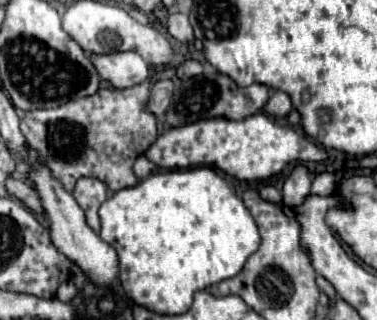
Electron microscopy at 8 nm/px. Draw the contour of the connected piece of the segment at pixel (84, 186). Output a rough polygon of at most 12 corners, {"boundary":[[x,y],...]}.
{"boundary":[[79,178],[73,188],[87,224],[99,234],[97,212],[107,200],[105,184]]}

